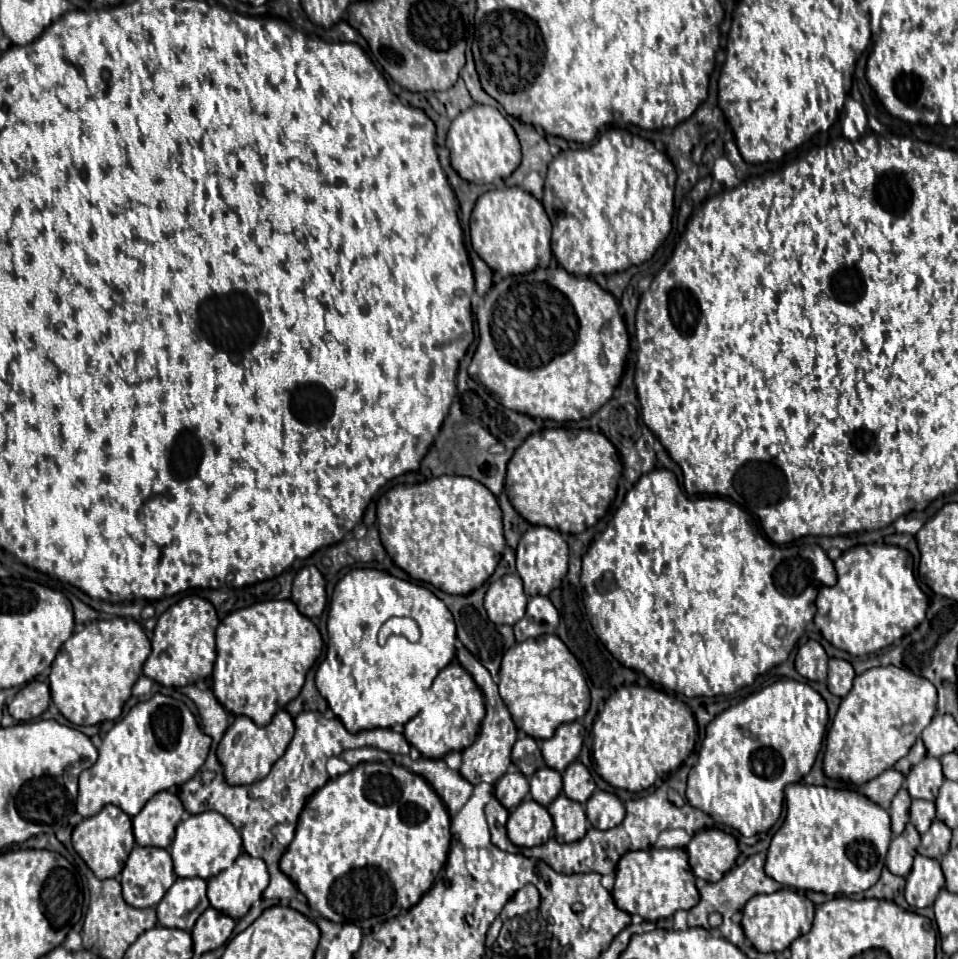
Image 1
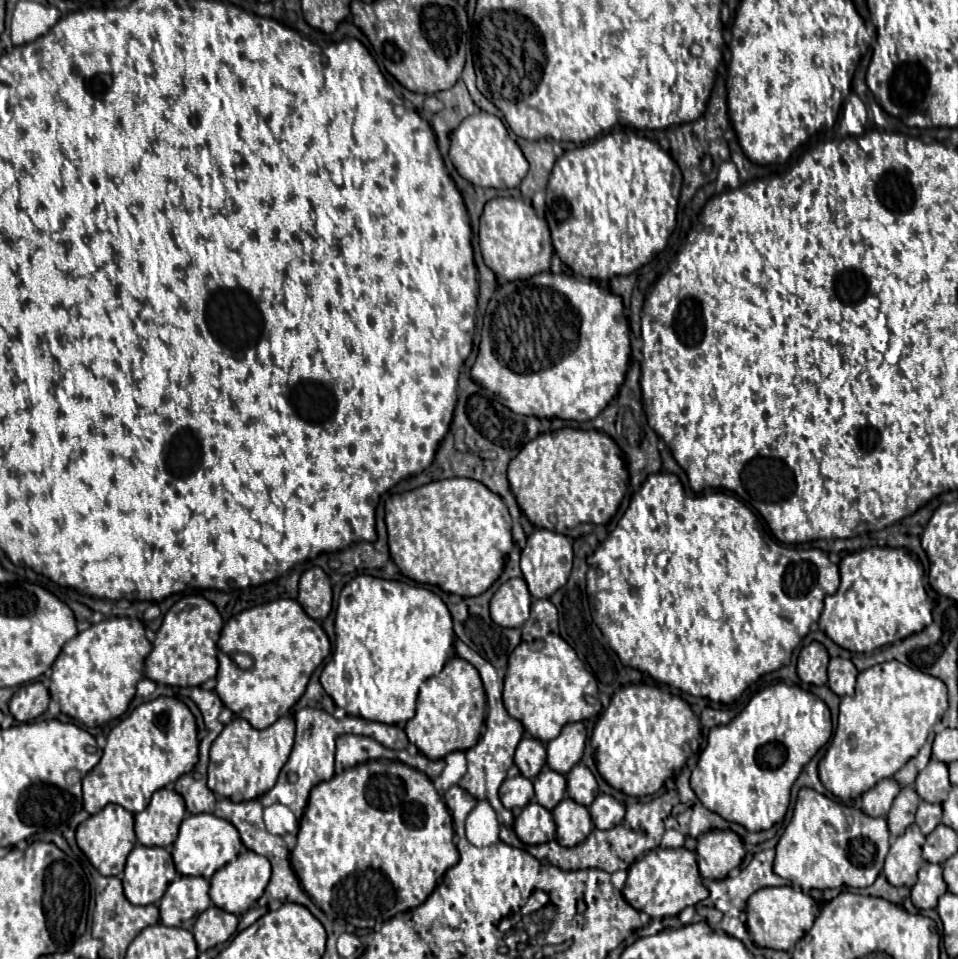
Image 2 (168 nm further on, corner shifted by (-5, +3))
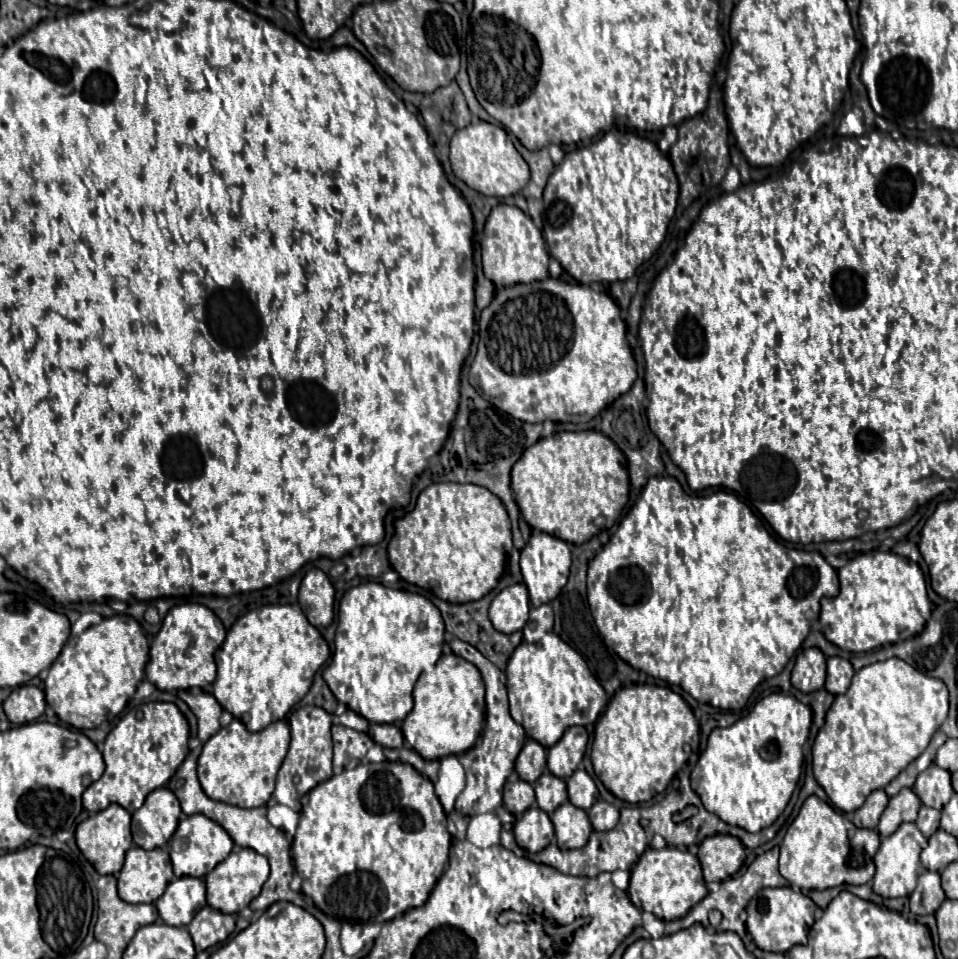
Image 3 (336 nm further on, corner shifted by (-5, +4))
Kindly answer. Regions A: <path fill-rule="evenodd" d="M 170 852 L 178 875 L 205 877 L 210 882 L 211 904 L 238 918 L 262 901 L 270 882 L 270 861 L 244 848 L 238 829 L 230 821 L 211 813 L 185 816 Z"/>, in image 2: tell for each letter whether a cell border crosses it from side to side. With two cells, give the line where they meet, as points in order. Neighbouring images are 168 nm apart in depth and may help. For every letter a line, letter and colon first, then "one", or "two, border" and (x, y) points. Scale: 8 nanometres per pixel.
A: two, border (244, 848), (230, 862), (224, 864), (209, 880)

